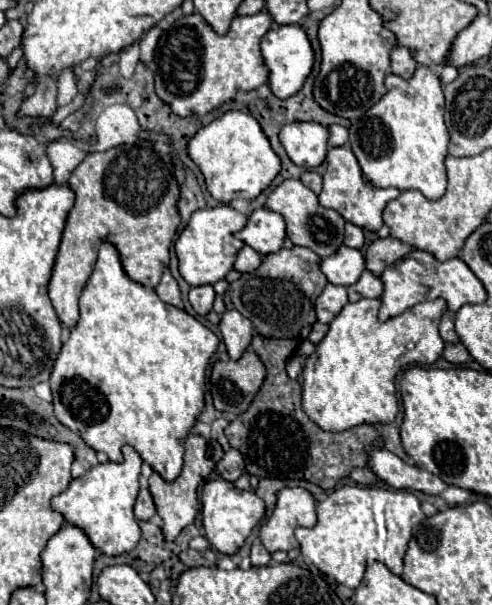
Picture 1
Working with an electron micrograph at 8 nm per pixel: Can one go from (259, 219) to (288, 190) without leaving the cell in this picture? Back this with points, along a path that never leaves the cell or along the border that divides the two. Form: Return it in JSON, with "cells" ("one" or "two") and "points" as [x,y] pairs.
{"cells":"two","points":[[265,207],[268,210],[271,210],[272,212],[277,212],[278,214],[281,214],[284,217],[284,222],[287,226],[287,237]]}

